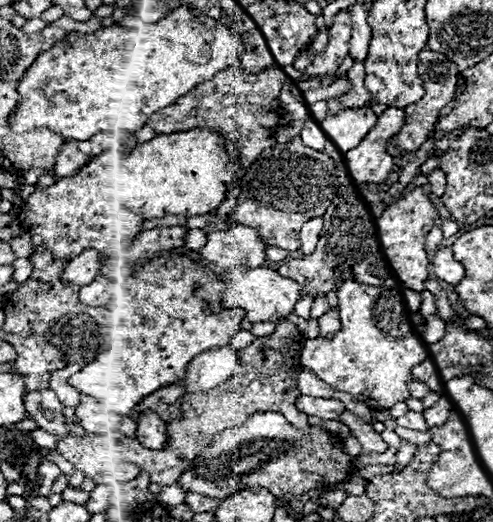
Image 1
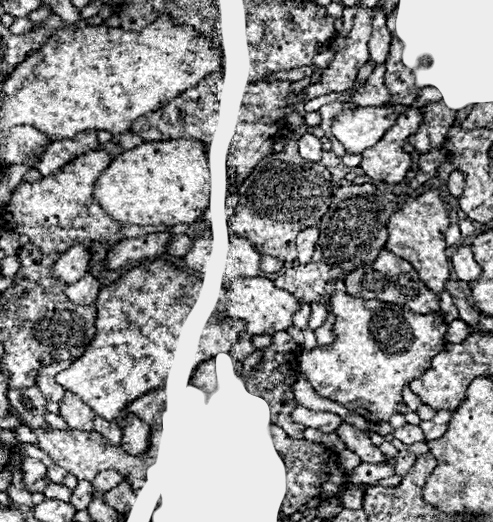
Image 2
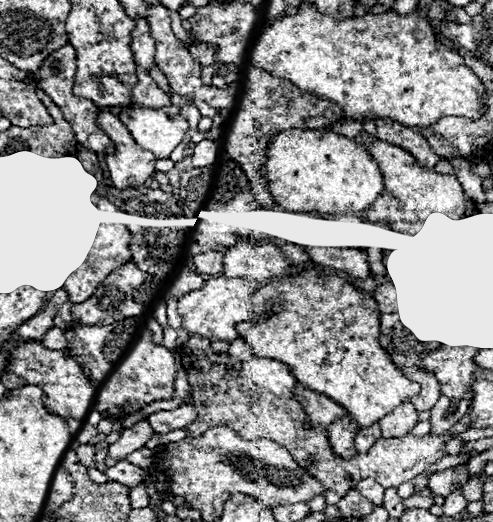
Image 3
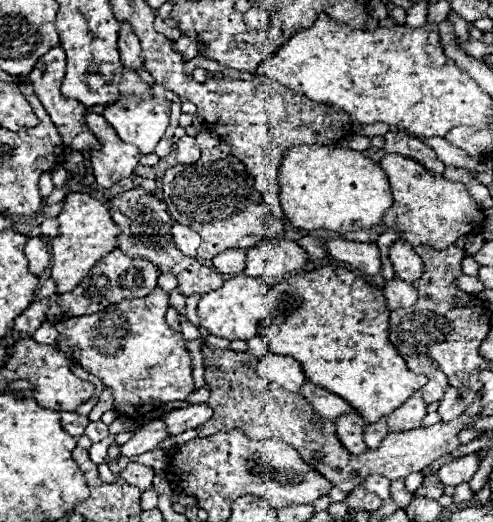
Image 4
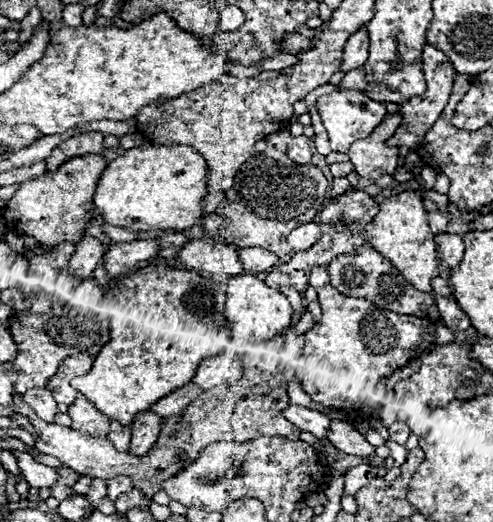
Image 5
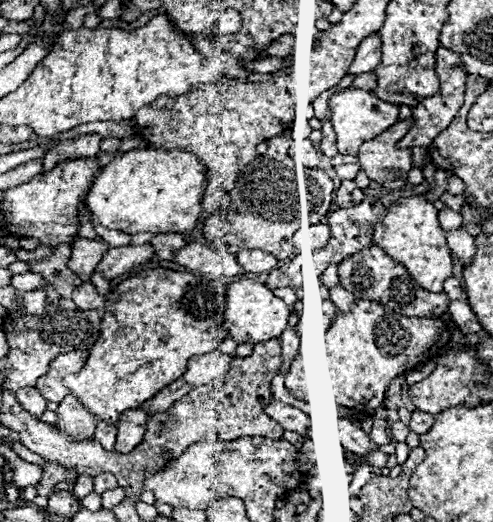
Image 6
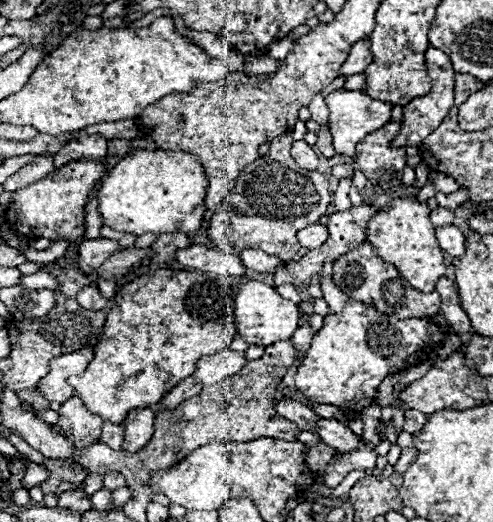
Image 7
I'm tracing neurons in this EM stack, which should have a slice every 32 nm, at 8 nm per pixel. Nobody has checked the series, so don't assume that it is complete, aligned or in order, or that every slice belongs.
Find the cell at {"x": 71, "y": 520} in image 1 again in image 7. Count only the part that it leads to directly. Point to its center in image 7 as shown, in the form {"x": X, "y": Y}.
{"x": 76, "y": 500}

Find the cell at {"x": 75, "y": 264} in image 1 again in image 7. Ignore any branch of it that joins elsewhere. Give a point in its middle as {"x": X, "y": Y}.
{"x": 92, "y": 253}

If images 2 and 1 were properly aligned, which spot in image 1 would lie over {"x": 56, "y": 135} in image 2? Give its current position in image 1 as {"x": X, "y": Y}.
{"x": 70, "y": 136}

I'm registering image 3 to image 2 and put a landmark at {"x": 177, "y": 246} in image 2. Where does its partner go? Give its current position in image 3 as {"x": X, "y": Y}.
{"x": 293, "y": 254}

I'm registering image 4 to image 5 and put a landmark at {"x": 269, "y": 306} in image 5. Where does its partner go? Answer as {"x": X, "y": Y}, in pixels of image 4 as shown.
{"x": 218, "y": 308}

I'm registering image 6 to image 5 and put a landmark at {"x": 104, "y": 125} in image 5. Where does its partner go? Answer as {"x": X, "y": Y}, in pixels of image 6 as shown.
{"x": 103, "y": 127}

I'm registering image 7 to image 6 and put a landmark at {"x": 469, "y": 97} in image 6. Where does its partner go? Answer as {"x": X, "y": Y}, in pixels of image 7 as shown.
{"x": 459, "y": 97}

